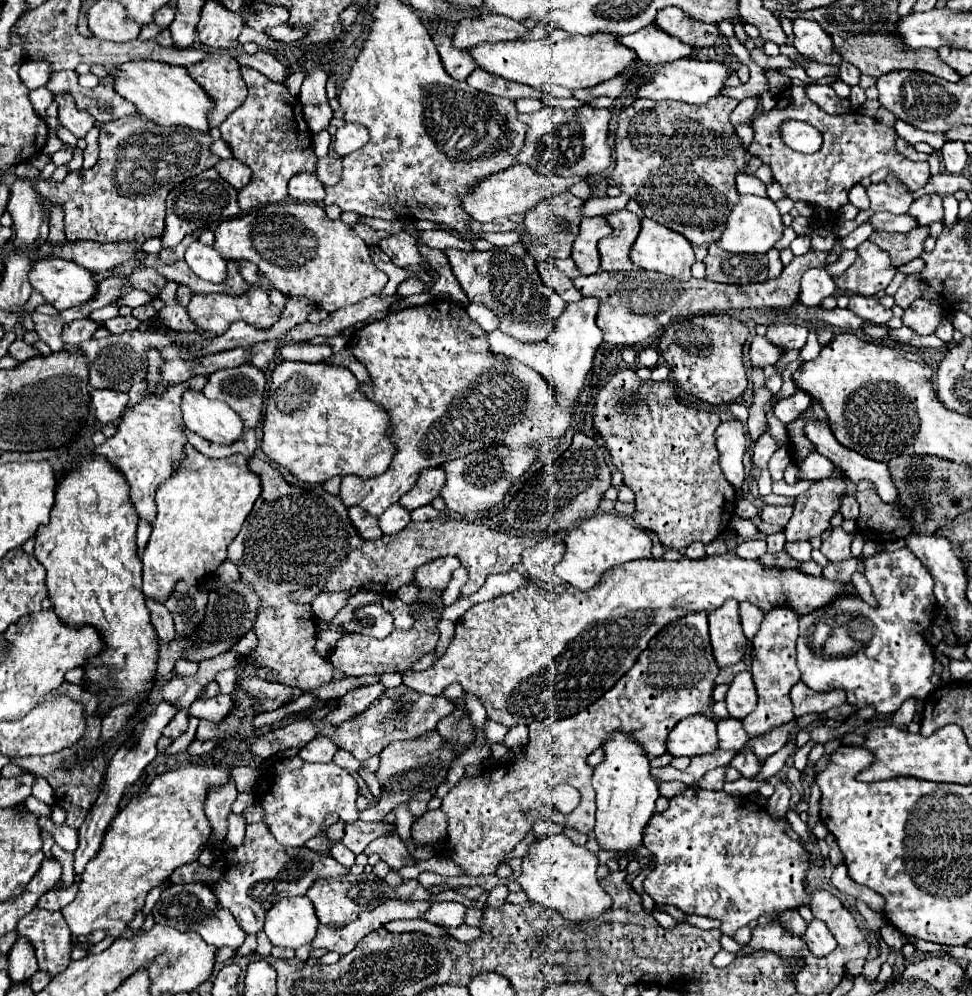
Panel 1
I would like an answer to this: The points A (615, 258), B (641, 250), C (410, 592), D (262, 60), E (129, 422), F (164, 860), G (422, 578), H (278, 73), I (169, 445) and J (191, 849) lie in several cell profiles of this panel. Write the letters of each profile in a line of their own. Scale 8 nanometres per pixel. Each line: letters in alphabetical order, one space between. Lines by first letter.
A
B
C
D H
E I
F J
G

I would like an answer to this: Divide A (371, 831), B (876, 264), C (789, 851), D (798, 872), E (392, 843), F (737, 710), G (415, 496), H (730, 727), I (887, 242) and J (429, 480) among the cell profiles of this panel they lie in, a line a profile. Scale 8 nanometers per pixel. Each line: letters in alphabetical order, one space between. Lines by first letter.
A
B
C D
E
F
G J
H
I

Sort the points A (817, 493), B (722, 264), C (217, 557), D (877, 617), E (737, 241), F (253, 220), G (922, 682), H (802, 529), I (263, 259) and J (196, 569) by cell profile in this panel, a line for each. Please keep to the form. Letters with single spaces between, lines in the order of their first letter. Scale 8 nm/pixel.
A H
B
C J
D G
E
F I

